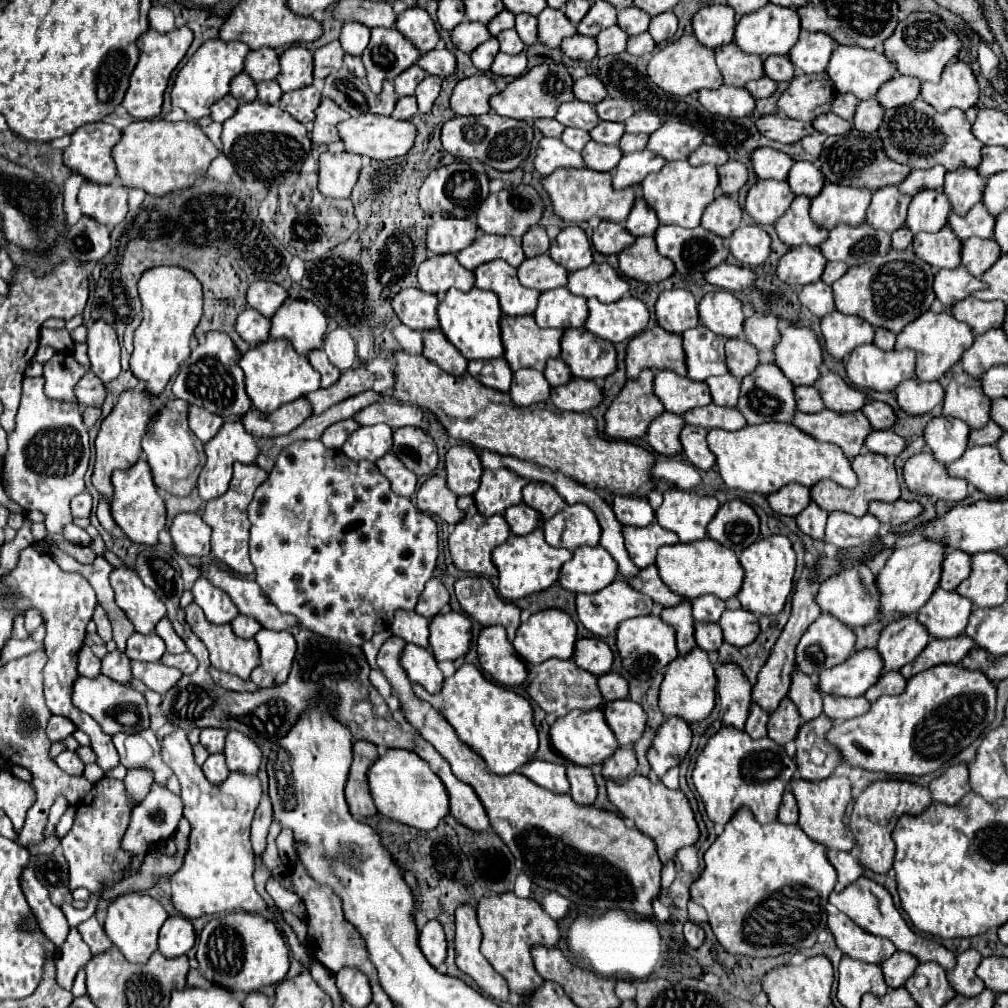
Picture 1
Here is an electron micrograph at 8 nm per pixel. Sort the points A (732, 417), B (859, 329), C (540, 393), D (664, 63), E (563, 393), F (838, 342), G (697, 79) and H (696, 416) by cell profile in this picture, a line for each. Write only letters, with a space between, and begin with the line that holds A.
A H
B F
C
D G
E

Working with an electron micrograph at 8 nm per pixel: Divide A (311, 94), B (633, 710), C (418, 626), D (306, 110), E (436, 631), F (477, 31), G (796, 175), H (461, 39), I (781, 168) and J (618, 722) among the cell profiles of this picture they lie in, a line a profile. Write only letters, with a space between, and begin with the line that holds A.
A D
B J
C
E
F H
G
I

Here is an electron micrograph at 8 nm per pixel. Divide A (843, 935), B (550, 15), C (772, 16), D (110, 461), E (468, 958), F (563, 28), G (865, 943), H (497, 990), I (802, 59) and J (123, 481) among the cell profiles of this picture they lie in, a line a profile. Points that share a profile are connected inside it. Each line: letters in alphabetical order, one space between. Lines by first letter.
A G
B F
C
D
E H
I
J

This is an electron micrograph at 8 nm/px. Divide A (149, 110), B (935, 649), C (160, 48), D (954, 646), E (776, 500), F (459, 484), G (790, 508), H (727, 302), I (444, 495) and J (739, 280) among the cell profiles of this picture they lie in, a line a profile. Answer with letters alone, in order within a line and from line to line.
A C
B D
E G
F
H
I
J

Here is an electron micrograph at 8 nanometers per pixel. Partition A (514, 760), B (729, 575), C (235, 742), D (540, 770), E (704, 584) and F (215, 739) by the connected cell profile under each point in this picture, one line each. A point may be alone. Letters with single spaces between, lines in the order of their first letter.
A
B E
C
D
F

